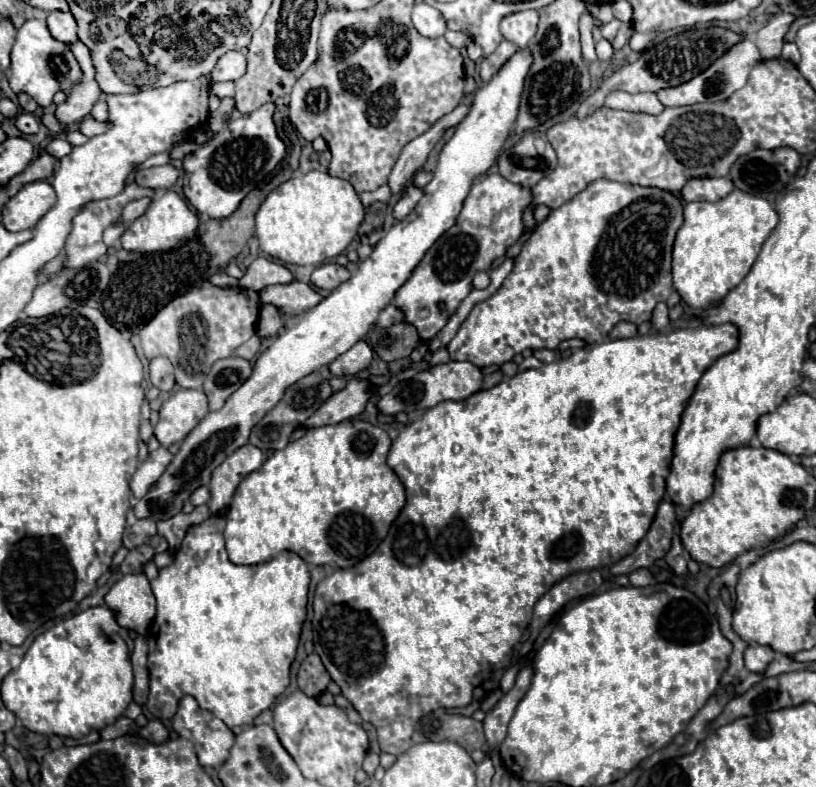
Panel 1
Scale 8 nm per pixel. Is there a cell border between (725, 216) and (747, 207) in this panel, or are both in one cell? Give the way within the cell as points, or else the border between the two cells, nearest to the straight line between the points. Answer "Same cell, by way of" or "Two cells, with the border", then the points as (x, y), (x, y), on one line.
Same cell, by way of (736, 209)

